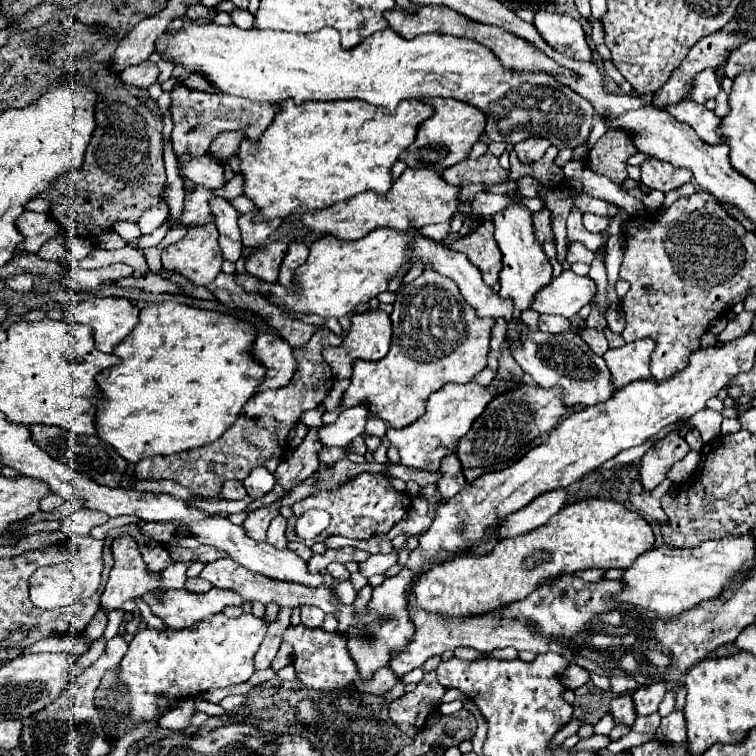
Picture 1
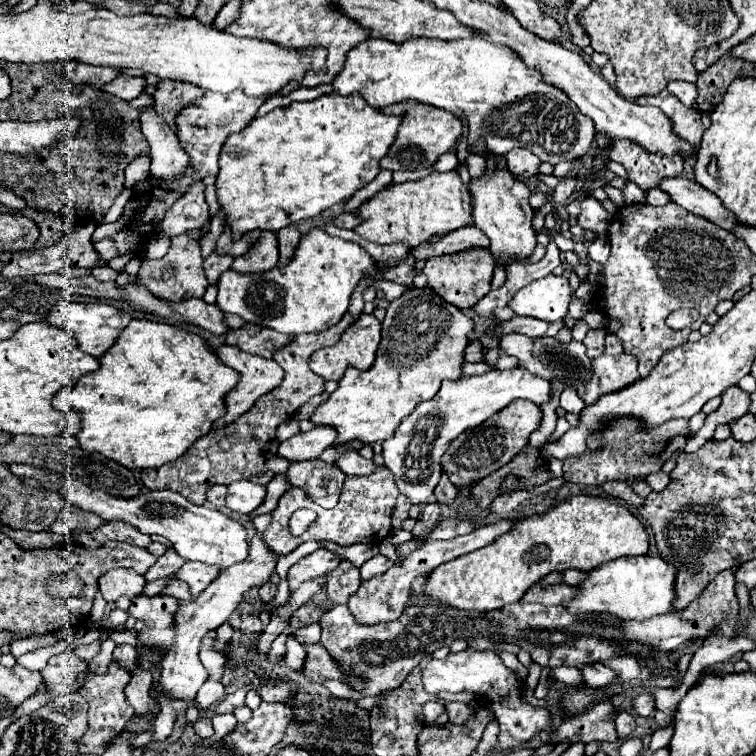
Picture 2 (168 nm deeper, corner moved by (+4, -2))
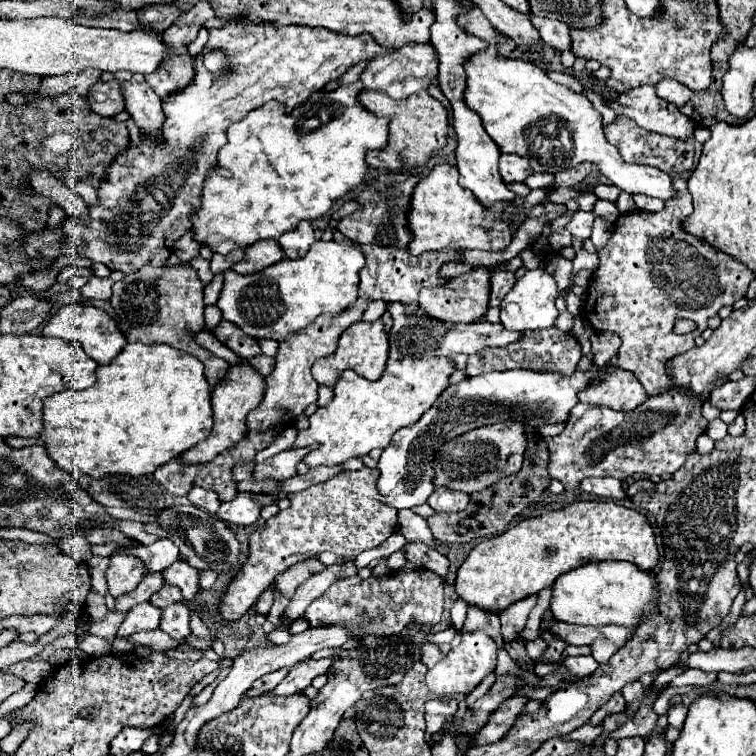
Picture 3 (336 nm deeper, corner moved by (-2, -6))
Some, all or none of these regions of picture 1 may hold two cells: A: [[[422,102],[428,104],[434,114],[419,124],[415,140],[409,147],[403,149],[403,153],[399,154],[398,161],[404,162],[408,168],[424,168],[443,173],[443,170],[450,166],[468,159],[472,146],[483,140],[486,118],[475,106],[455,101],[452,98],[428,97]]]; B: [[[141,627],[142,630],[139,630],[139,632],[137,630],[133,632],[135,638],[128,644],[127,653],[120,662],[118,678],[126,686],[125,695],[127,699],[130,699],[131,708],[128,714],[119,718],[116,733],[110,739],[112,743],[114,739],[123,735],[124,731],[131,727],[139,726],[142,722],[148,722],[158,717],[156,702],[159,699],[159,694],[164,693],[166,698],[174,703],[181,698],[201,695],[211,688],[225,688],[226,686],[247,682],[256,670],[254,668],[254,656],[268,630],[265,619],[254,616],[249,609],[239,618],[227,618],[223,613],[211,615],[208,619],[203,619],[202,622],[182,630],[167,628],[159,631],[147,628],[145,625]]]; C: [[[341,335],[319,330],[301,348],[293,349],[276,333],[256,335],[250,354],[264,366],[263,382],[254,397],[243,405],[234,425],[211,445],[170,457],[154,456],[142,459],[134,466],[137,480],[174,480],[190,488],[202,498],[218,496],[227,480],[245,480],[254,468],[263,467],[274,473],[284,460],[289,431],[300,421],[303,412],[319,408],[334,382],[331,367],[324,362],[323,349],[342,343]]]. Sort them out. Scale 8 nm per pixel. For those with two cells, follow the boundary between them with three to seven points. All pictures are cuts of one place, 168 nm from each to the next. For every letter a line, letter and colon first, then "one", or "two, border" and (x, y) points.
A: one
B: one
C: two, border (294, 349), (293, 354), (296, 366), (290, 380), (281, 387), (266, 389), (255, 395)

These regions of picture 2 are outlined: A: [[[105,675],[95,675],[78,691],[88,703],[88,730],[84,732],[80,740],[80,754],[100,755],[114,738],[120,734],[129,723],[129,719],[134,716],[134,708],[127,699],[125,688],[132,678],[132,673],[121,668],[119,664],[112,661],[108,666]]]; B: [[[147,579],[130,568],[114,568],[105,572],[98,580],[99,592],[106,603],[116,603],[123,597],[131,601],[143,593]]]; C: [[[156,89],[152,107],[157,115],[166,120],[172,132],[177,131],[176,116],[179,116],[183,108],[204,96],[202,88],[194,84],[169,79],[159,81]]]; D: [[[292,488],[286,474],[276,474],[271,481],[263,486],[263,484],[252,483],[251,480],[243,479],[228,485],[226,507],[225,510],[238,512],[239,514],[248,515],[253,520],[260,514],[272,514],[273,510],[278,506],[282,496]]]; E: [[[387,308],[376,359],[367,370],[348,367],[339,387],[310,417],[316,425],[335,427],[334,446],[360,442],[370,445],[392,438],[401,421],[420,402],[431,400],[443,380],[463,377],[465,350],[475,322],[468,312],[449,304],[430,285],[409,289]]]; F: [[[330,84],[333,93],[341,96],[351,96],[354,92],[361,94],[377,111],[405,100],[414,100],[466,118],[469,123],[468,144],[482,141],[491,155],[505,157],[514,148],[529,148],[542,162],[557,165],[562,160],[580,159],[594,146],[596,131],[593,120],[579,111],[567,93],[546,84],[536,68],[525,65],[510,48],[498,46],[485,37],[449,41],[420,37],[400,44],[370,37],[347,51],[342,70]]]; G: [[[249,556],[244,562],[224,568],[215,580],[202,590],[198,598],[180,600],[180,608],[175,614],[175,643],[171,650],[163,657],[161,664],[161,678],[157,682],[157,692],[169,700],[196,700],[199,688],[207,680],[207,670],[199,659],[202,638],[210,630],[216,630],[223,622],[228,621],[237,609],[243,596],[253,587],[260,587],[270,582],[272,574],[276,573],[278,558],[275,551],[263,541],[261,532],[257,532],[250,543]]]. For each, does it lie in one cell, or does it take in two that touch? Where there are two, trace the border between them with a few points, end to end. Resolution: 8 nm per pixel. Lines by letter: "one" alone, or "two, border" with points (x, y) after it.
A: one
B: one
C: one
D: two, border (265, 486), (265, 494), (262, 501), (248, 515)
E: one
F: one
G: one

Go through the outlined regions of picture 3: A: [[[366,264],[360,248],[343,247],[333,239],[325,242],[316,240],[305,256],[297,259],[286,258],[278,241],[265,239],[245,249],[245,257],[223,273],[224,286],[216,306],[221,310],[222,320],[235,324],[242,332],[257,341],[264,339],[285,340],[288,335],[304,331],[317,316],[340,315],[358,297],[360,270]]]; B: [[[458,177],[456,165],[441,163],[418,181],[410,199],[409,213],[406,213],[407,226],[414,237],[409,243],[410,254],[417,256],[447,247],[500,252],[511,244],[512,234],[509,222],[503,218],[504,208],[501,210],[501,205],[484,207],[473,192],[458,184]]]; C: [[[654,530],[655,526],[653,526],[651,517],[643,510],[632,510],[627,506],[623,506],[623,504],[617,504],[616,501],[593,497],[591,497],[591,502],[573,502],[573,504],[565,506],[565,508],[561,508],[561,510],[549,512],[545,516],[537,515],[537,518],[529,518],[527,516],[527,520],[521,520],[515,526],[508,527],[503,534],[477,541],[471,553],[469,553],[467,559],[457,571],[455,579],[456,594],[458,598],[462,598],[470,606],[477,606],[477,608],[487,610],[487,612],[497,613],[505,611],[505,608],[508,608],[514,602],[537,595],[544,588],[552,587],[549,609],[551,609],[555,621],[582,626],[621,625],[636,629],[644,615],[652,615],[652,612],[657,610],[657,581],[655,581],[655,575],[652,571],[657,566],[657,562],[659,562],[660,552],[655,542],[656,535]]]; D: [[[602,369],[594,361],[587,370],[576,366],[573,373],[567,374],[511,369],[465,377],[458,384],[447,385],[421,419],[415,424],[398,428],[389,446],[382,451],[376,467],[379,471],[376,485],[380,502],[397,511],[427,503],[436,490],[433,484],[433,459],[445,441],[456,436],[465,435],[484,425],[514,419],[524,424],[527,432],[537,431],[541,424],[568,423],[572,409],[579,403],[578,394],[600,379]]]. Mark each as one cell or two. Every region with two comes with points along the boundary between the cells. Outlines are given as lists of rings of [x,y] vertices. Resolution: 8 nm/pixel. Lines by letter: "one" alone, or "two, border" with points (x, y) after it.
A: two, border (285, 258), (253, 273), (242, 274), (232, 269)
B: one
C: two, border (651, 572), (644, 571), (625, 560), (588, 561), (562, 573), (552, 586)
D: one

